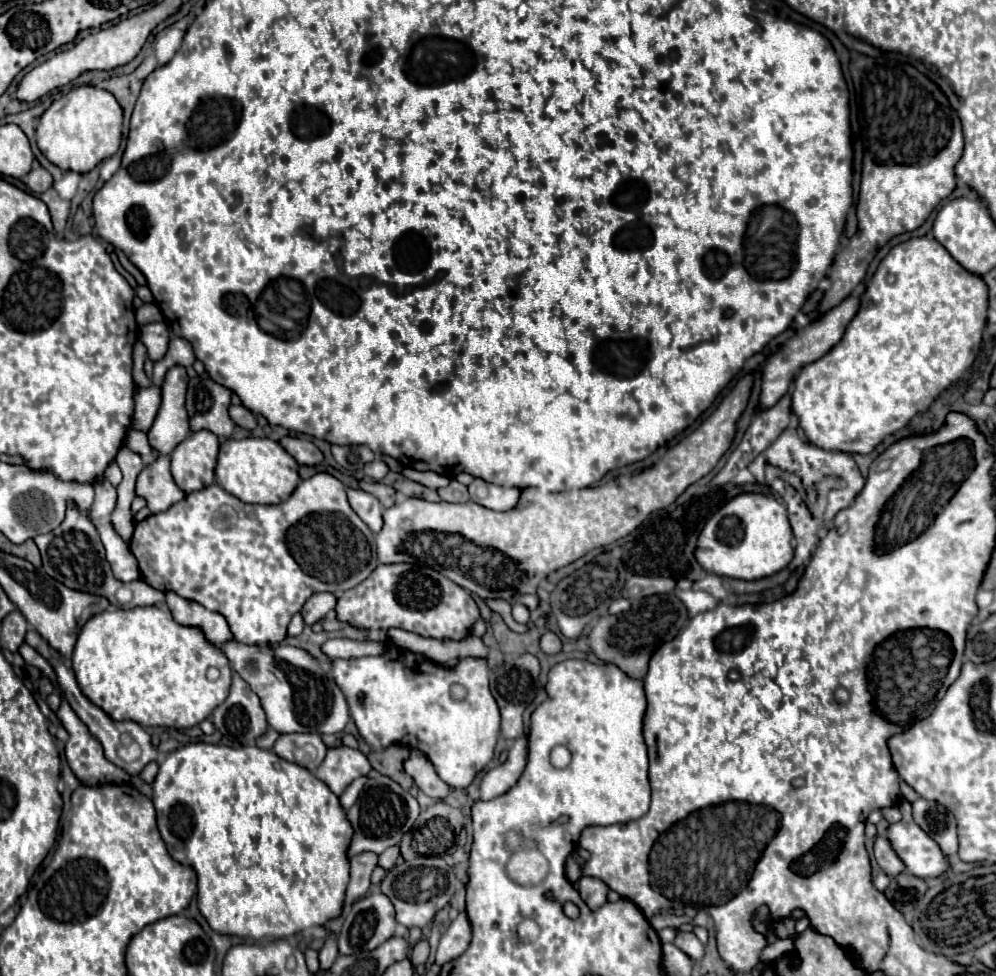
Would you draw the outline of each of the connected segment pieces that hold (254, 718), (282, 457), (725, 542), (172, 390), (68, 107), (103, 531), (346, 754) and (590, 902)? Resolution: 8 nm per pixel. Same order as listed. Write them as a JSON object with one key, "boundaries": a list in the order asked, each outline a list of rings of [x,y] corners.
{"boundaries":[[[[236,671],[228,699],[214,709],[212,717],[216,729],[224,735],[224,743],[230,747],[254,745],[268,727],[258,695]]],[[[268,437],[222,439],[214,475],[218,485],[240,501],[260,505],[276,505],[278,501],[286,501],[286,497],[290,497],[300,481],[298,463],[294,457],[290,457],[278,441],[272,441]]],[[[742,493],[720,507],[698,535],[696,561],[714,575],[754,581],[782,571],[794,557],[788,513],[774,497]]],[[[180,365],[170,367],[162,383],[160,411],[156,415],[154,425],[148,431],[150,445],[162,455],[170,455],[174,445],[178,445],[178,441],[182,441],[182,437],[186,437],[186,433],[190,431],[188,413],[184,409],[186,385],[186,369]]],[[[90,85],[74,87],[56,99],[40,117],[36,129],[36,143],[40,151],[60,169],[88,173],[100,161],[112,157],[122,141],[122,107],[112,93],[94,89]]],[[[98,521],[96,531],[100,533],[100,539],[106,549],[106,559],[112,567],[112,573],[116,579],[128,583],[140,579],[138,563],[134,561],[134,555],[128,551],[126,541],[116,533],[114,525],[110,521]]],[[[330,747],[326,759],[320,763],[320,769],[316,769],[316,777],[340,797],[356,777],[366,775],[370,769],[372,765],[368,757],[358,749]]],[[[580,877],[578,881],[578,893],[582,897],[582,901],[590,907],[590,909],[598,909],[606,903],[606,895],[608,895],[608,885],[604,881],[598,881],[594,877]]]]}

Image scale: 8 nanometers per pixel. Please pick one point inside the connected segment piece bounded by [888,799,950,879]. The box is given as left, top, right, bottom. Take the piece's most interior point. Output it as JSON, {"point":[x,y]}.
{"point":[923,857]}

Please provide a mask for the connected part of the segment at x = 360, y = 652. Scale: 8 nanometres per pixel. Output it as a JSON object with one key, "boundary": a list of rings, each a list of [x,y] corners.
{"boundary":[[[328,639],[322,645],[322,653],[328,657],[340,657],[340,659],[354,659],[354,657],[364,657],[364,655],[378,655],[384,653],[382,643],[372,643],[372,641],[352,641],[352,639]]]}

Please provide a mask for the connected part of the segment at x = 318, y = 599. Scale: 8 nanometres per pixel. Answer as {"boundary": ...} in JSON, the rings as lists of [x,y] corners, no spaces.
{"boundary":[[[314,593],[302,607],[302,617],[308,625],[320,621],[326,617],[328,611],[332,611],[336,605],[334,593]]]}

